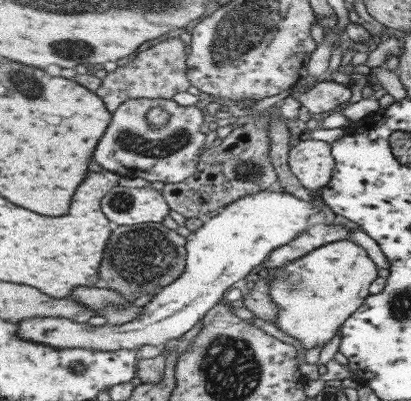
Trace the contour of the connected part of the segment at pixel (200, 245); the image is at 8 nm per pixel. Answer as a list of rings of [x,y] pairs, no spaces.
[[[276,187],[228,204],[187,237],[188,255],[184,273],[145,304],[138,318],[121,327],[108,323],[95,327],[67,317],[37,316],[17,321],[18,333],[24,339],[62,349],[90,348],[107,352],[135,349],[139,352],[145,344],[162,349],[169,340],[179,340],[193,326],[197,326],[223,300],[235,282],[243,280],[259,264],[264,264],[276,248],[299,238],[308,229],[309,218],[321,210],[320,199],[323,200],[316,196],[315,202],[307,202]]]

